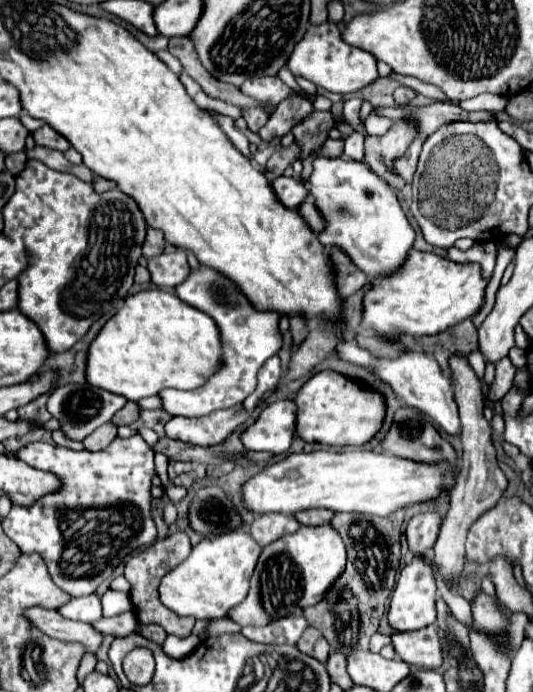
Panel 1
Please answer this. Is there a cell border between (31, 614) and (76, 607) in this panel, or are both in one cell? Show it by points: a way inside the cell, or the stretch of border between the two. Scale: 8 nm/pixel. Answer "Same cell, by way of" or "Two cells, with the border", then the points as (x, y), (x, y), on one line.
Two cells, with the border (58, 610), (59, 614), (61, 614), (63, 618), (68, 618), (69, 620), (79, 622), (85, 622), (86, 624), (91, 625)

